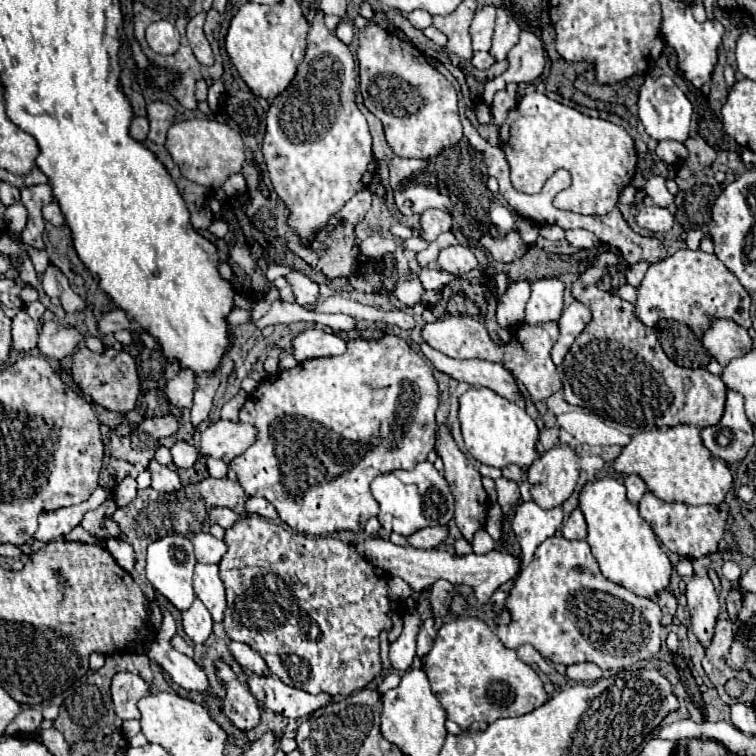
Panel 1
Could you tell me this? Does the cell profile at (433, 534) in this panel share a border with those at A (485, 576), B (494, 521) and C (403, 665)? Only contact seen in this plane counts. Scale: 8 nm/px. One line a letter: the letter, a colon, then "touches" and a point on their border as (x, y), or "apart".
A: touches (422, 548)
B: apart
C: apart

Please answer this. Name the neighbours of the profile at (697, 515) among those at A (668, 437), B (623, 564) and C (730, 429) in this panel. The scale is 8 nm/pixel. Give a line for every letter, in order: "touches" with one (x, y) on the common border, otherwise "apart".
A: touches (682, 501)
B: touches (648, 523)
C: apart

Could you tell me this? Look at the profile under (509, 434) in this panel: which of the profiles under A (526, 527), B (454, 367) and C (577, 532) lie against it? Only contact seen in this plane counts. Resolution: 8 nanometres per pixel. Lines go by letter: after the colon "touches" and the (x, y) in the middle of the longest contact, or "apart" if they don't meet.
A: apart
B: touches (495, 392)
C: apart

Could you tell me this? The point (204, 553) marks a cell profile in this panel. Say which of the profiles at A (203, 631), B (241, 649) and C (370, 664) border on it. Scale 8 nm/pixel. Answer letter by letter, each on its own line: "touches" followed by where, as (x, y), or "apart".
A: apart
B: apart
C: touches (226, 550)

